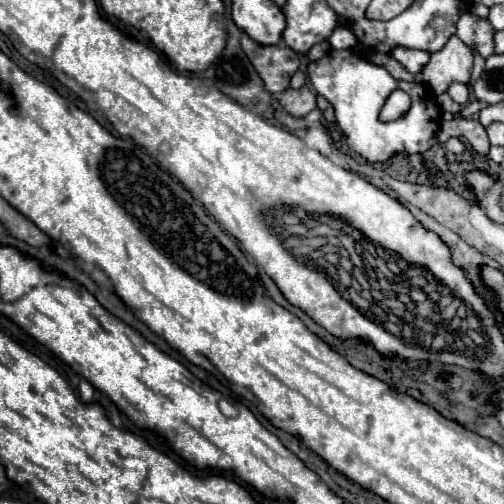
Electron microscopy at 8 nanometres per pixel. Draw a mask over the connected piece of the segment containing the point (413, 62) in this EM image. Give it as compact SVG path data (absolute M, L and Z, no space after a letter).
M394 48L392 50L392 56L412 74L418 74L422 72L424 64L428 62L428 52L424 50L412 50L412 48Z

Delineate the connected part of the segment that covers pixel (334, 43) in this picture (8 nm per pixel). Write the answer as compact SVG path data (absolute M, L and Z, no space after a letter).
M344 26L334 28L334 32L328 36L328 42L330 42L330 48L334 48L334 50L348 50L358 44L356 36Z

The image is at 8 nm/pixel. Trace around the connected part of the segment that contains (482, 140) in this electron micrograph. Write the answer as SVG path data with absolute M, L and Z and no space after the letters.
M452 118L448 122L440 124L440 130L436 134L438 142L446 142L450 136L456 138L464 138L478 154L488 154L490 142L488 142L488 134L486 128L478 122L478 120L466 120L466 118Z

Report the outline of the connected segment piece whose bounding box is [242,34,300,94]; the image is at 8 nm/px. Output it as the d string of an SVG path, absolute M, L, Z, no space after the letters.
M242 36L242 50L252 62L254 70L260 74L264 88L270 93L280 94L290 86L290 72L298 70L300 58L284 44L262 46Z

